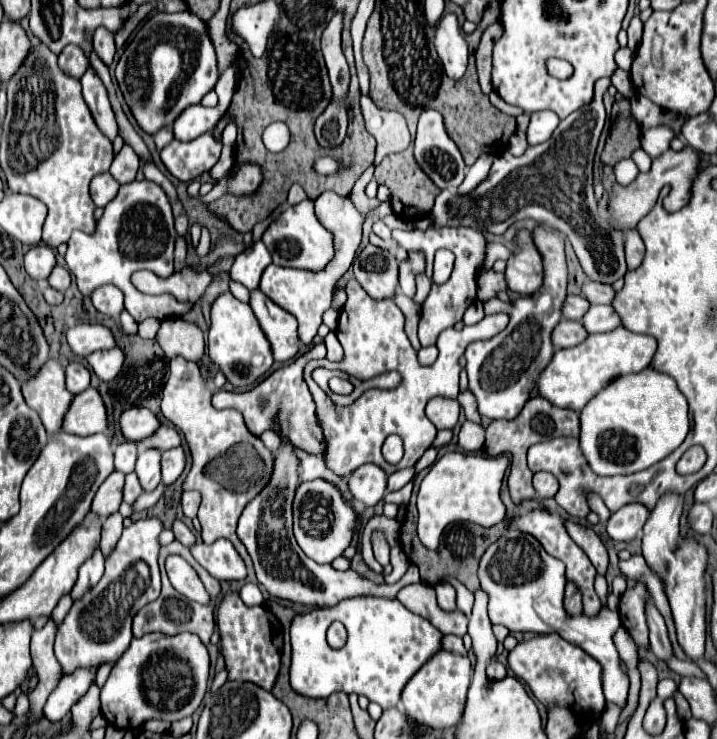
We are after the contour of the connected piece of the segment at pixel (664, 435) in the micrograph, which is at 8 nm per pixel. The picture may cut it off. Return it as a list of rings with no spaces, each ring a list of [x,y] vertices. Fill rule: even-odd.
[[[644,369],[604,387],[580,411],[580,451],[596,475],[628,475],[644,471],[668,457],[690,429],[688,401],[676,381],[660,371]]]

